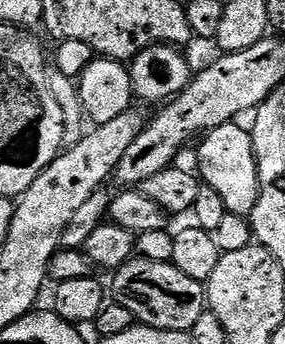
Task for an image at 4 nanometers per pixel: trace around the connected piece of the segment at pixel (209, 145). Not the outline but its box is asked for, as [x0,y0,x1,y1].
[196,122,261,217]

